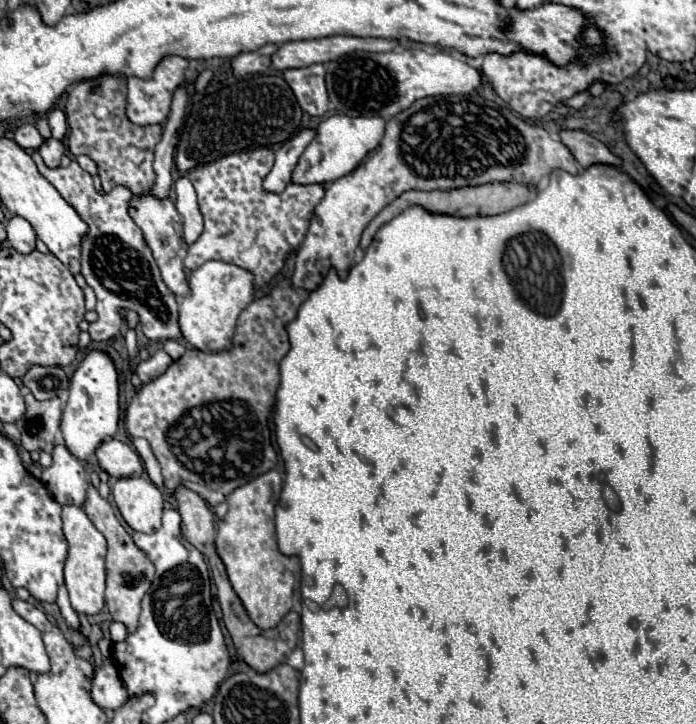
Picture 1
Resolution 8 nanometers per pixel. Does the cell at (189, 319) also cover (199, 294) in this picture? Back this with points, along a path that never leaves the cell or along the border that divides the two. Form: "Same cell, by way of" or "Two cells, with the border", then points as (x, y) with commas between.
Same cell, by way of (191, 307)

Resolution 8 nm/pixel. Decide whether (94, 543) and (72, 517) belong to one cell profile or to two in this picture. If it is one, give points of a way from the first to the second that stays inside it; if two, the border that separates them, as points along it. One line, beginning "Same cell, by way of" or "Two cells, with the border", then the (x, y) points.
Same cell, by way of (82, 525)

